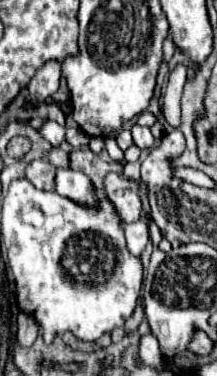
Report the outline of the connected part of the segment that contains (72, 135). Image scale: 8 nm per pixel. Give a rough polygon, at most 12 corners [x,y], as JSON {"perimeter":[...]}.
{"perimeter":[[67,128],[66,141],[74,148],[88,145],[90,136],[80,128]]}

